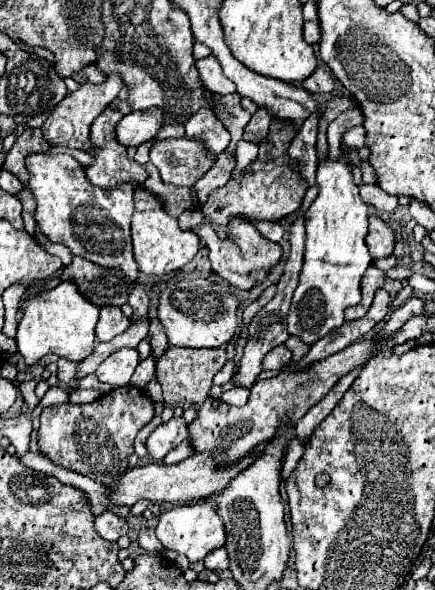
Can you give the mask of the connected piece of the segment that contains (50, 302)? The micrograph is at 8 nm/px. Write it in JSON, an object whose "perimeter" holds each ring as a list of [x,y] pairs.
{"perimeter":[[[63,281],[55,289],[27,295],[21,305],[21,319],[17,325],[17,347],[27,365],[37,363],[43,355],[55,353],[69,361],[83,361],[95,347],[95,323],[99,307],[91,305],[73,281]]]}

